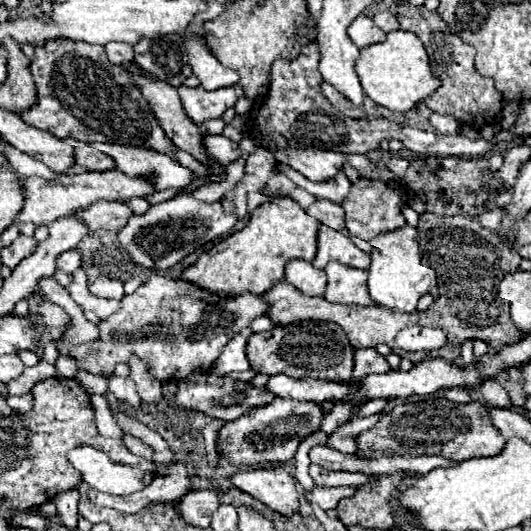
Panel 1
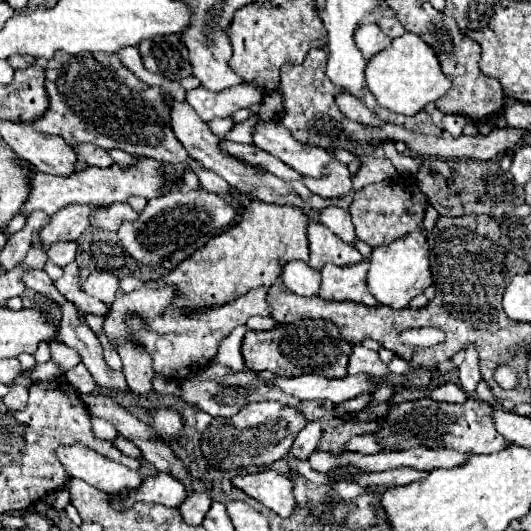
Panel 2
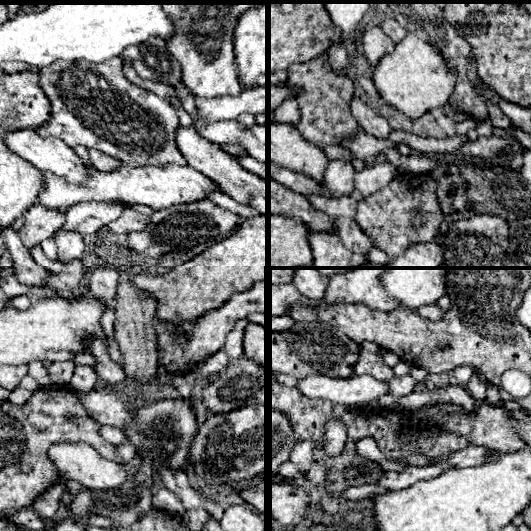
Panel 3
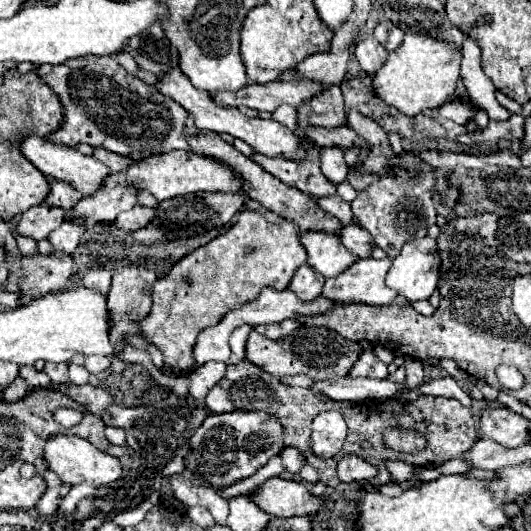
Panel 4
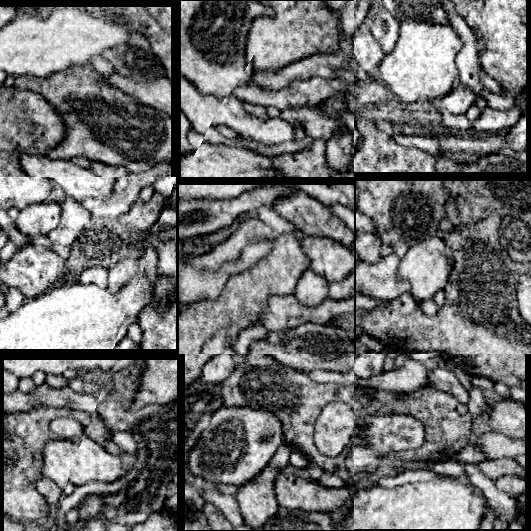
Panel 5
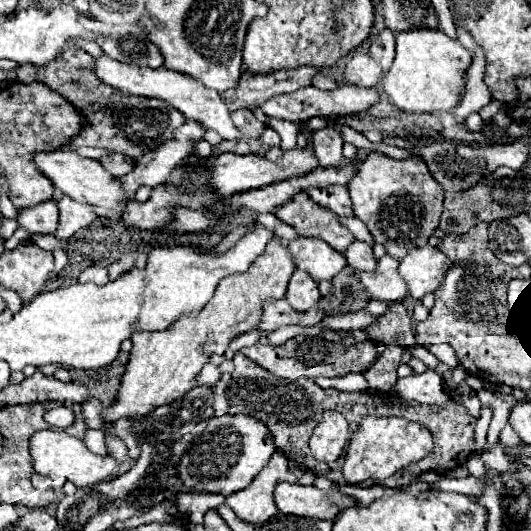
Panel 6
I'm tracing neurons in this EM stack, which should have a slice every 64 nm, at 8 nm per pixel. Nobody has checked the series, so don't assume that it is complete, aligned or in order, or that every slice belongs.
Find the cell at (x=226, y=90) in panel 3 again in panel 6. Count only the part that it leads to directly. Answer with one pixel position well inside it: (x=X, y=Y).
(x=190, y=1)

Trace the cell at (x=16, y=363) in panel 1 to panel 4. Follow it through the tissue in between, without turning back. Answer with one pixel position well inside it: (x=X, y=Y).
(x=6, y=373)

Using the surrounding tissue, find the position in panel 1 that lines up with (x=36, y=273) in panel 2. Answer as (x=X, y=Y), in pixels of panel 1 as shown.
(x=42, y=275)

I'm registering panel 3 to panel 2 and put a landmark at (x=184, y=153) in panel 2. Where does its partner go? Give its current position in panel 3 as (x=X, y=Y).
(x=183, y=165)

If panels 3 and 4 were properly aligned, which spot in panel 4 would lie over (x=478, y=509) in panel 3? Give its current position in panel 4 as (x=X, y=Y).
(x=477, y=512)

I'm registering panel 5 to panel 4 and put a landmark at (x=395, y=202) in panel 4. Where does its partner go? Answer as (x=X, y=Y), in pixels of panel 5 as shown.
(x=399, y=201)

